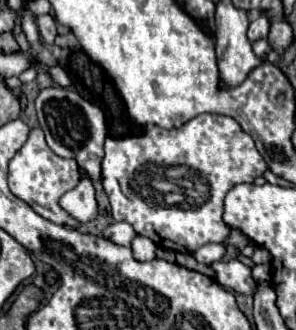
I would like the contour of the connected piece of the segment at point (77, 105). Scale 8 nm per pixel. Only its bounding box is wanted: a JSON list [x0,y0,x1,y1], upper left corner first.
[34,86,106,180]

